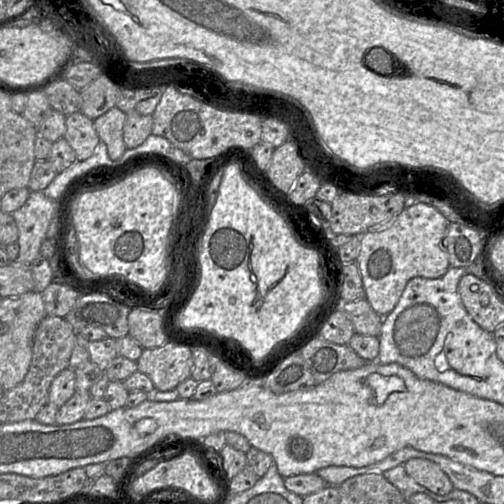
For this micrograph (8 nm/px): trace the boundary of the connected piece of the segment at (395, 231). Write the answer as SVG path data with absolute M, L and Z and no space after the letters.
M417 203L405 207L383 231L361 236L356 264L362 278L365 299L381 316L389 314L399 301L407 282L414 277L439 278L450 267L444 237L450 222L434 207Z

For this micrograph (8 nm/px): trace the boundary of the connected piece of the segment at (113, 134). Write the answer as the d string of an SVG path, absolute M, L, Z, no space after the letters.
M116 106L94 120L94 128L99 139L107 146L107 153L111 160L118 160L126 151L123 141L123 127L126 113Z

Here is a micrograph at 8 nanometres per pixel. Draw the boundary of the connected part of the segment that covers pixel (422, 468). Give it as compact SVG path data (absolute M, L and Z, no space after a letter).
M411 458L404 468L413 480L435 494L446 495L454 489L447 474L433 461Z

